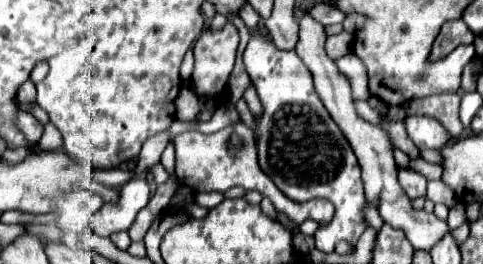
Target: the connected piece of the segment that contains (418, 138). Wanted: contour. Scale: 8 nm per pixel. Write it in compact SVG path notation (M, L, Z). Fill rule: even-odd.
M406 116L404 126L408 138L418 148L442 148L450 140L450 134L444 130L444 126L428 116Z

